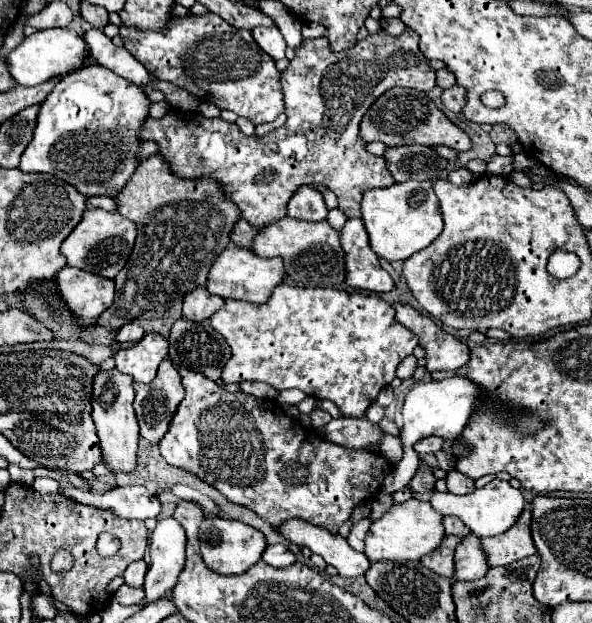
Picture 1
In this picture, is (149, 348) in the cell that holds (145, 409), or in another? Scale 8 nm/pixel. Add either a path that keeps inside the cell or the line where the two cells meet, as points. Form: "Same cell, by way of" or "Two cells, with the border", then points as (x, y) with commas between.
Two cells, with the border (133, 382), (140, 382), (145, 384), (151, 383), (155, 379), (155, 376), (157, 375), (160, 363), (162, 363), (164, 359), (168, 358)

